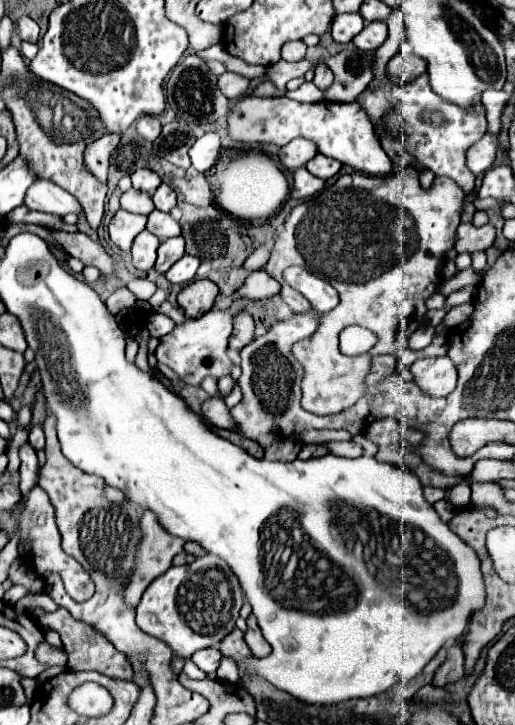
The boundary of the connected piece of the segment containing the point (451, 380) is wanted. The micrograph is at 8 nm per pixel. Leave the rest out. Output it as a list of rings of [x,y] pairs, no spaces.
[[[449,357],[417,359],[411,365],[411,373],[417,385],[433,397],[445,397],[457,385],[457,367]]]

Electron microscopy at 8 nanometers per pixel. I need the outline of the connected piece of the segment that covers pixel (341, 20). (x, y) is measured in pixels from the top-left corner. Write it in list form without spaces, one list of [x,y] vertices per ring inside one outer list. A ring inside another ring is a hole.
[[[339,13],[333,19],[331,35],[337,43],[349,43],[363,29],[363,25],[365,23],[359,13]]]

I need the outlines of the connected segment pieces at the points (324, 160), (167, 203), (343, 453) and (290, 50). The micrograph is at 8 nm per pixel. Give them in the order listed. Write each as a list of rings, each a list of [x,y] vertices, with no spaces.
[[[317,153],[309,163],[307,163],[307,171],[313,173],[315,177],[319,179],[329,179],[333,175],[337,175],[341,169],[341,163],[337,159],[331,159],[331,157],[325,157],[321,153]]]
[[[163,183],[163,185],[155,191],[155,195],[153,195],[153,203],[155,203],[155,207],[161,209],[161,211],[171,211],[171,209],[175,207],[175,203],[177,203],[175,191],[173,191],[167,183]]]
[[[333,441],[333,443],[327,443],[327,447],[331,449],[333,455],[339,455],[339,457],[361,457],[363,455],[363,447],[353,441]]]
[[[293,41],[293,43],[287,43],[283,47],[283,59],[285,61],[301,61],[305,57],[305,43],[303,41]]]

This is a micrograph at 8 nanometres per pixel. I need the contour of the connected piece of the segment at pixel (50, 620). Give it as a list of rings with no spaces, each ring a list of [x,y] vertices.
[[[61,607],[53,613],[47,613],[43,609],[35,609],[33,619],[59,633],[59,637],[63,641],[63,649],[69,657],[67,659],[69,671],[97,671],[97,673],[103,673],[103,675],[113,677],[113,679],[125,679],[125,681],[133,679],[133,667],[131,667],[129,659],[125,655],[117,653],[117,649],[113,645],[109,645],[109,641],[103,639],[103,635],[97,635],[97,631],[93,631],[89,625],[73,619],[69,615],[69,611],[65,611]]]

